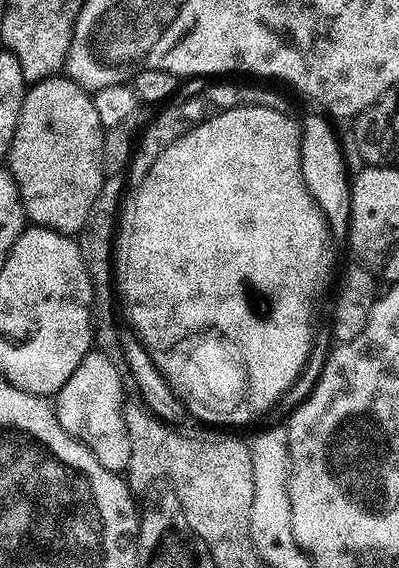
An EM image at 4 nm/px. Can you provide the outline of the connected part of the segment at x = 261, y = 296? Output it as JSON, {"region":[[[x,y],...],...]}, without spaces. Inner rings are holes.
{"region":[[[244,105],[241,107],[231,107],[215,112],[213,117],[208,117],[193,129],[188,130],[180,139],[176,139],[176,143],[172,143],[168,147],[164,147],[164,151],[156,159],[156,163],[152,163],[152,167],[148,171],[148,175],[144,175],[144,183],[140,183],[140,187],[133,190],[129,195],[130,206],[125,206],[124,212],[120,217],[120,239],[122,235],[122,250],[120,248],[116,253],[116,273],[120,278],[122,276],[122,293],[120,289],[120,297],[126,300],[126,309],[130,312],[129,324],[132,326],[138,338],[142,340],[143,345],[150,353],[150,357],[156,363],[156,367],[164,375],[166,382],[174,388],[174,394],[181,399],[191,418],[207,421],[210,425],[246,425],[253,417],[269,414],[271,407],[278,402],[280,395],[284,395],[284,391],[288,391],[288,387],[292,387],[294,380],[300,375],[300,371],[304,367],[304,363],[310,354],[310,346],[312,344],[312,336],[310,337],[310,320],[314,317],[314,296],[322,293],[326,289],[326,284],[330,281],[330,268],[334,265],[334,248],[335,242],[331,238],[331,233],[327,228],[324,214],[316,203],[316,199],[309,193],[308,187],[305,185],[304,175],[301,173],[302,163],[302,130],[297,120],[293,121],[290,113],[281,113],[280,111],[272,111],[264,107],[256,107],[255,105]]]}

